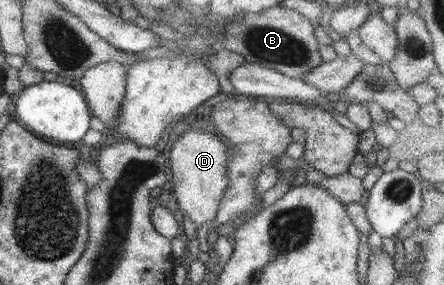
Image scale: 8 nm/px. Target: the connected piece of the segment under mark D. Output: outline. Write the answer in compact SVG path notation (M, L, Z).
M196 128L184 132L170 146L167 170L181 214L190 218L197 228L214 219L228 183L228 150L221 138Z

